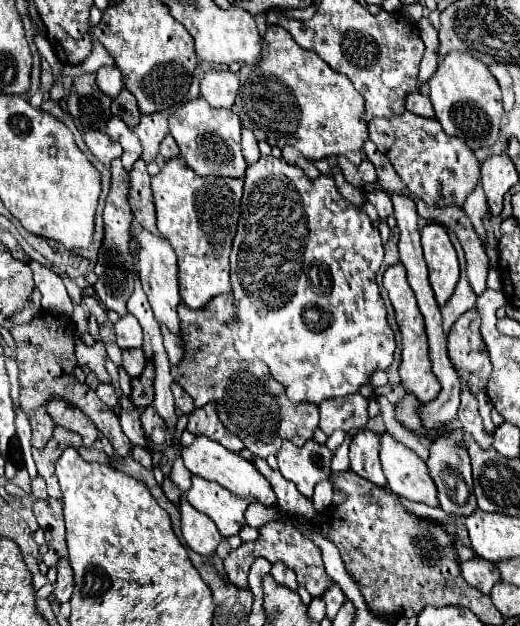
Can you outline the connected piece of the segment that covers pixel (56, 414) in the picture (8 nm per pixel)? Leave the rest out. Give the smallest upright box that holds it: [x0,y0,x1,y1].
[48,397,98,447]

